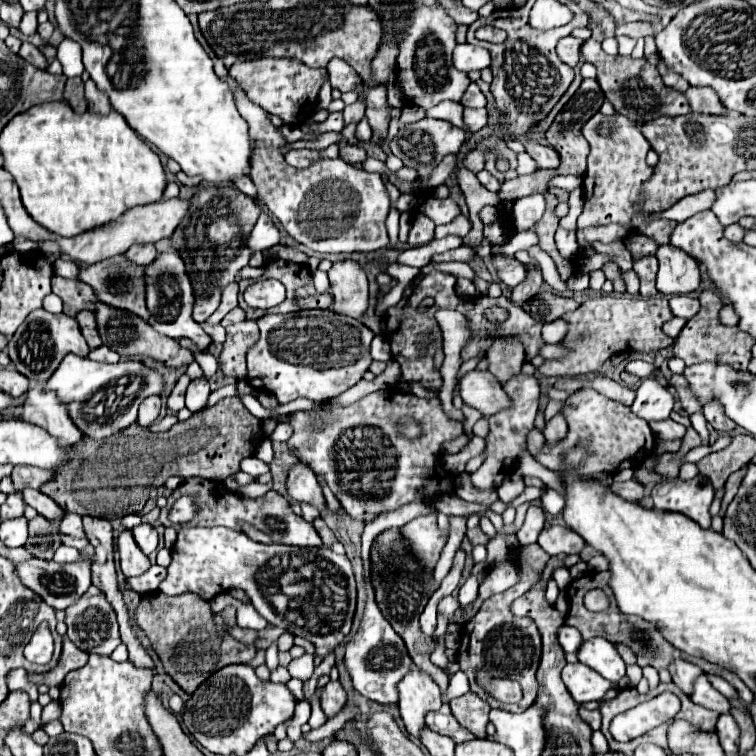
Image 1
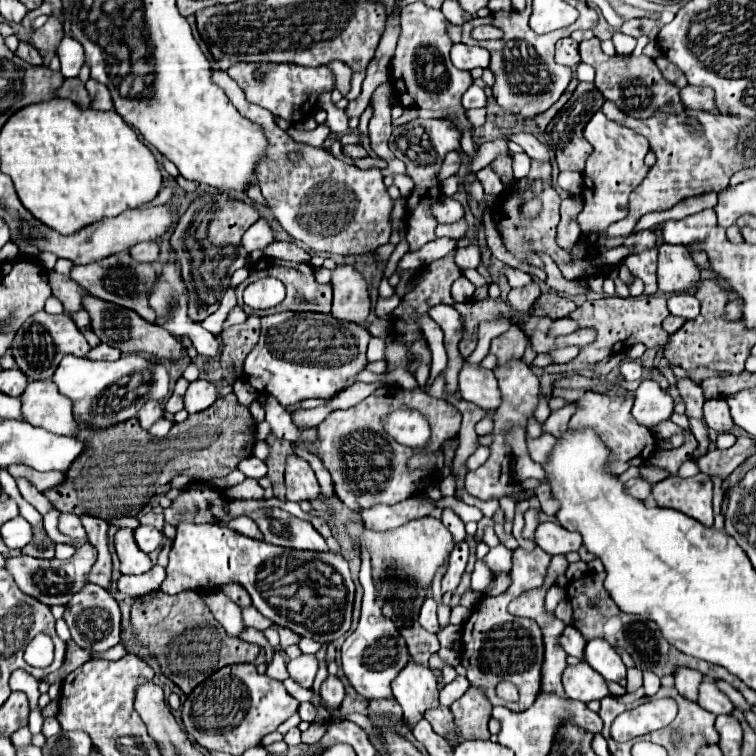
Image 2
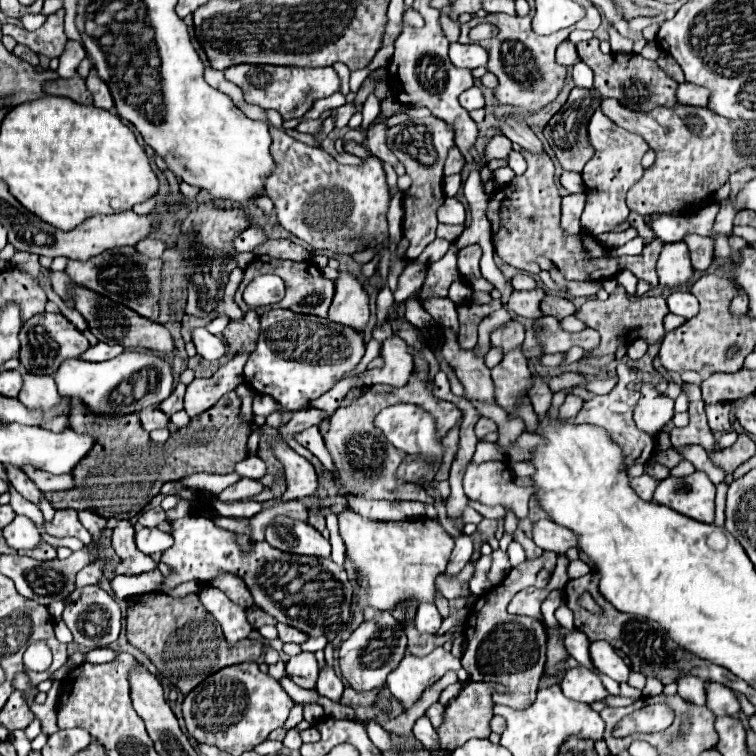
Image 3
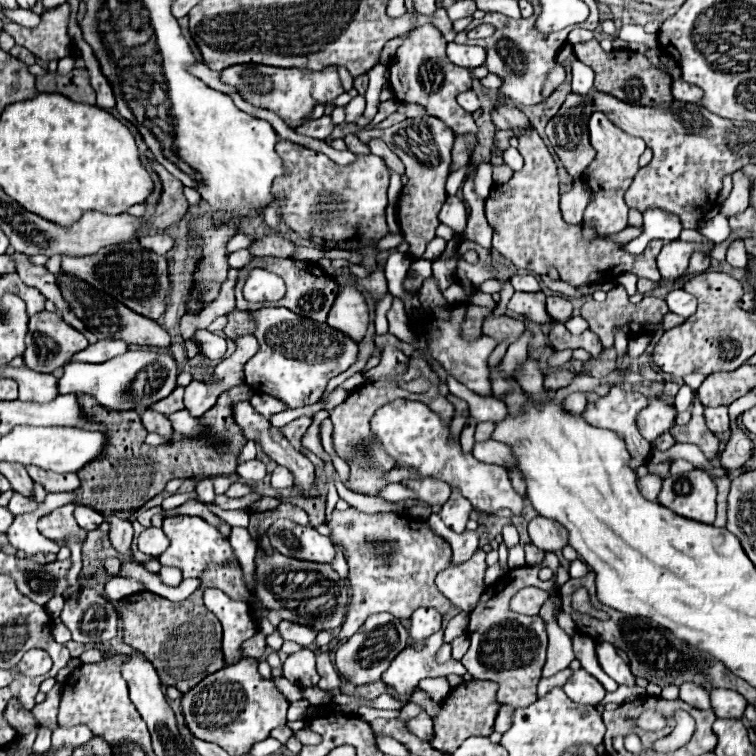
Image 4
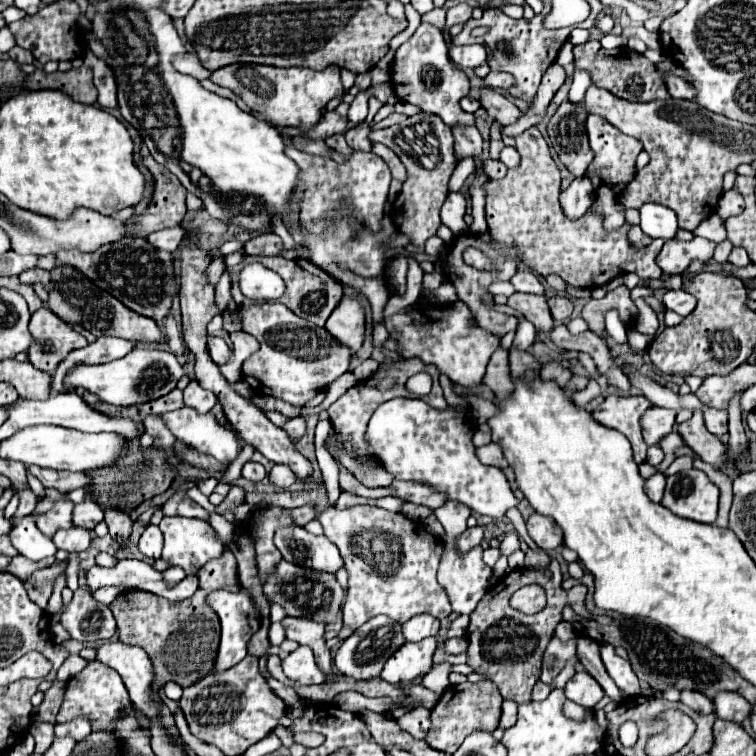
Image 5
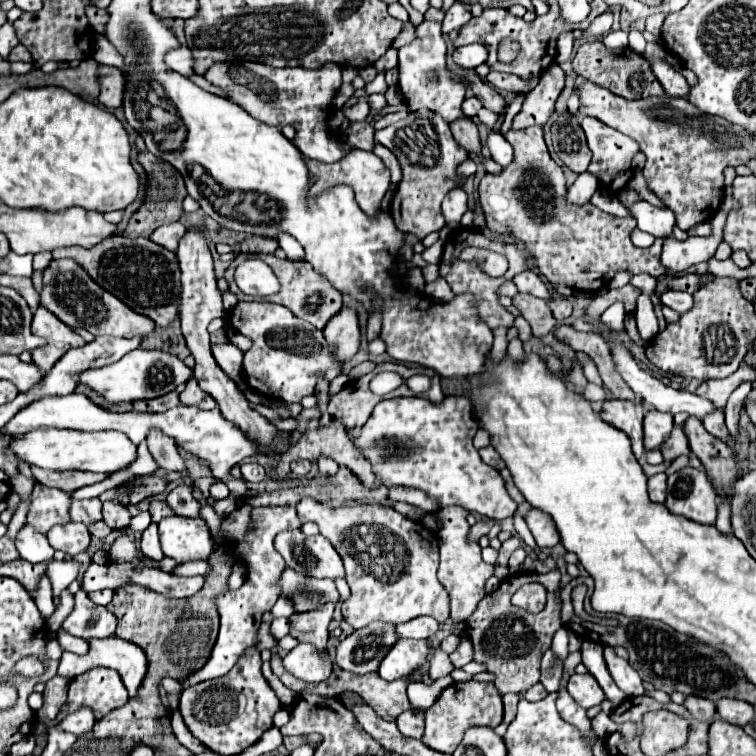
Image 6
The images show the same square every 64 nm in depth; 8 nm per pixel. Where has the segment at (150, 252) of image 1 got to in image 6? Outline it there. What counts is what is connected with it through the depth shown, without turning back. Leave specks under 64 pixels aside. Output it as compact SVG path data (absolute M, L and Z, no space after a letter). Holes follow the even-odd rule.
M172 222L172 224L160 226L158 230L154 230L152 236L150 236L150 240L156 242L158 246L166 248L166 250L176 252L176 248L178 248L178 240L182 238L184 232L186 232L186 228L184 228L182 222Z

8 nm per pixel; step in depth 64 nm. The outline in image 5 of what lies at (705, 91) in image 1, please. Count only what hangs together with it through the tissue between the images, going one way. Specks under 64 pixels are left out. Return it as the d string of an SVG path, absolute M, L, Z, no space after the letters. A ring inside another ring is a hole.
M662 72L664 80L666 80L666 86L668 86L668 92L672 98L680 98L680 100L694 100L696 98L696 90L690 82L686 82L684 78L680 76L674 76L670 72Z

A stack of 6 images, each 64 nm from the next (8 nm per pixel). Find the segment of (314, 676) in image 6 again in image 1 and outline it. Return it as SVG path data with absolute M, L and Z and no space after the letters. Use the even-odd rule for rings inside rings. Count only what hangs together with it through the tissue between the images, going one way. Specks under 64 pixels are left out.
M304 654L300 658L294 658L288 664L288 672L290 672L292 678L300 678L302 682L306 682L314 672L314 656L312 654Z

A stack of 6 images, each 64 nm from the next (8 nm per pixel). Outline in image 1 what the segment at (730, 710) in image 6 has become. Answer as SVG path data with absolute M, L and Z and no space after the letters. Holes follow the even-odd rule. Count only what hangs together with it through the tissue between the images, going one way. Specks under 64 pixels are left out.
M704 674L694 680L694 690L692 690L690 698L692 698L694 704L700 704L700 706L704 706L704 708L712 708L712 710L716 710L718 714L728 714L728 710L730 710L728 698L722 696L722 694L706 680Z

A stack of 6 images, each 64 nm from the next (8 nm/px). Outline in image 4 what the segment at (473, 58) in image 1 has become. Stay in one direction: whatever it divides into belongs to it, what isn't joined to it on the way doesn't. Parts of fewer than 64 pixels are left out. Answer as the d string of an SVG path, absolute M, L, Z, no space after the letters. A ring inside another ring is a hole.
M448 44L448 58L452 64L462 68L478 68L486 64L486 50L482 46L468 46L468 44Z

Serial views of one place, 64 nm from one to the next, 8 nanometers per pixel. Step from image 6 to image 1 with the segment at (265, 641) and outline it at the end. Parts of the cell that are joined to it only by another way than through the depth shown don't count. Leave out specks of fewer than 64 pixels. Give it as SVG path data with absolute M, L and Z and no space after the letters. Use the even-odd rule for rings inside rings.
M154 592L140 600L136 608L136 622L146 632L152 648L164 662L164 670L186 694L192 694L206 678L210 678L210 674L220 668L230 664L248 664L256 656L256 646L246 646L212 624L210 606L196 598L196 594L164 596Z

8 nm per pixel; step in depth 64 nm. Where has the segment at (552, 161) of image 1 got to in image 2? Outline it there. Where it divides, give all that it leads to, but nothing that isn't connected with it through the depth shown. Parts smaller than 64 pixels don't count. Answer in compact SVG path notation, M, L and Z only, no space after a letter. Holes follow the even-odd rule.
M518 132L518 134L512 134L510 140L514 140L516 144L520 144L530 158L540 160L540 162L552 162L550 148L548 148L546 144L538 142L532 134L528 134L528 132Z

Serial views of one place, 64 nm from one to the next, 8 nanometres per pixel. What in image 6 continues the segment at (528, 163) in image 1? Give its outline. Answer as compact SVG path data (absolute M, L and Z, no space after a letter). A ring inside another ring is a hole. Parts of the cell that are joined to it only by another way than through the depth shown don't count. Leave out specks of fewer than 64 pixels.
M488 134L488 148L492 152L492 160L496 160L500 166L510 166L514 160L512 146L500 134Z

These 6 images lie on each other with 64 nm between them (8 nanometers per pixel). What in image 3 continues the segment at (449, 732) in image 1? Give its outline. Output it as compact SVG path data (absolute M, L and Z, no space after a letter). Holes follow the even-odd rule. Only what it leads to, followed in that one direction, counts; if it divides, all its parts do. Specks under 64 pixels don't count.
M432 704L428 710L426 710L426 716L430 718L430 722L432 722L432 726L434 728L438 728L442 722L444 722L444 706L442 704Z

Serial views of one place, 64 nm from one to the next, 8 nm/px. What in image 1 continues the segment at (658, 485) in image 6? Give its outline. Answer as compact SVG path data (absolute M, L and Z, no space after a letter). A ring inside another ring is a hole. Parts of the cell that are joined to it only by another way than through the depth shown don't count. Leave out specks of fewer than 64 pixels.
M628 480L628 482L612 482L612 490L618 492L622 498L628 498L630 502L636 502L642 498L644 494L644 486L634 482L634 480Z

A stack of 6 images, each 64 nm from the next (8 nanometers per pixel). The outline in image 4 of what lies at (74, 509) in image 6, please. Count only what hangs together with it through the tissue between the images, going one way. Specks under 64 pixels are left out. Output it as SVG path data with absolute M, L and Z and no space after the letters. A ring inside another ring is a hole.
M76 506L76 512L74 512L74 516L76 516L76 522L84 528L84 530L96 530L106 518L102 516L102 514L98 514L96 510L92 510L92 508L88 508L88 506Z

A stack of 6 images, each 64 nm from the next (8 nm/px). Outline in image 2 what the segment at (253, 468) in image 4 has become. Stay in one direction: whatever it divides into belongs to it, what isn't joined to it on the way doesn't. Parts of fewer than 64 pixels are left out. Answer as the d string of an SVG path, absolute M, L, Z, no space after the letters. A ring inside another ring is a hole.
M254 456L250 458L244 458L240 464L238 464L238 470L244 472L248 478L262 478L266 476L266 464Z

